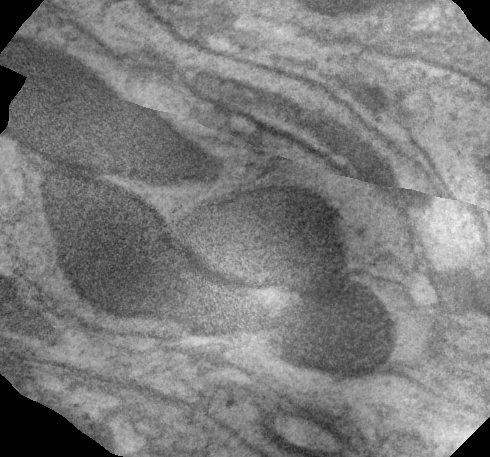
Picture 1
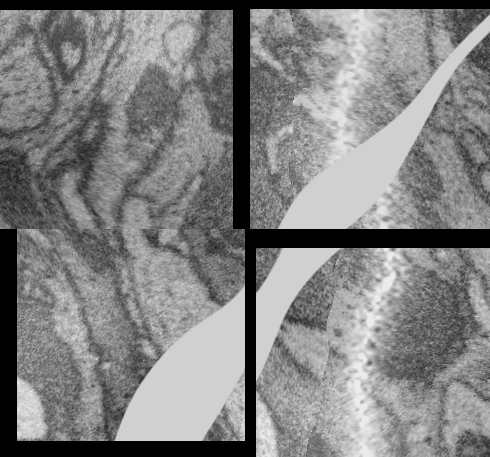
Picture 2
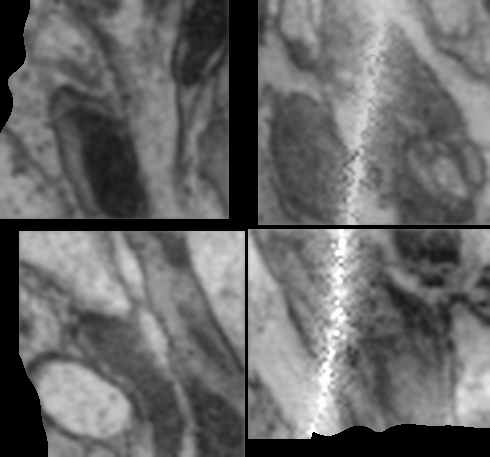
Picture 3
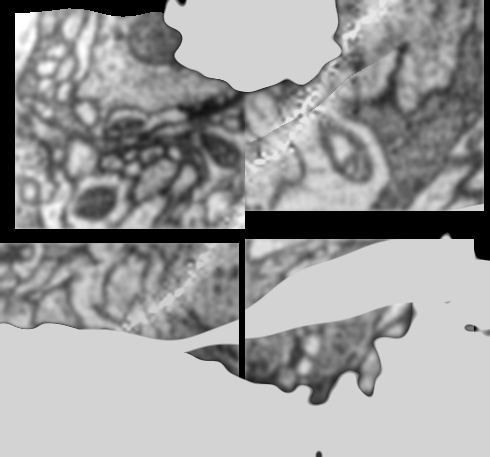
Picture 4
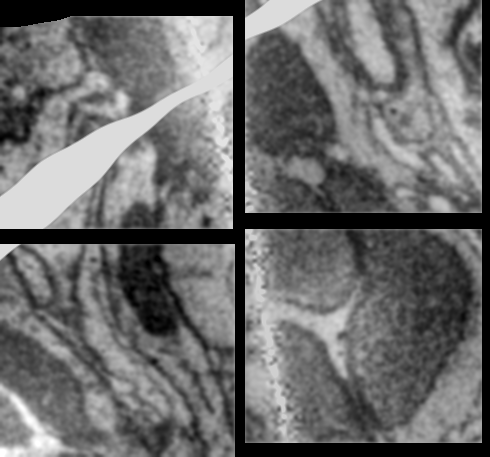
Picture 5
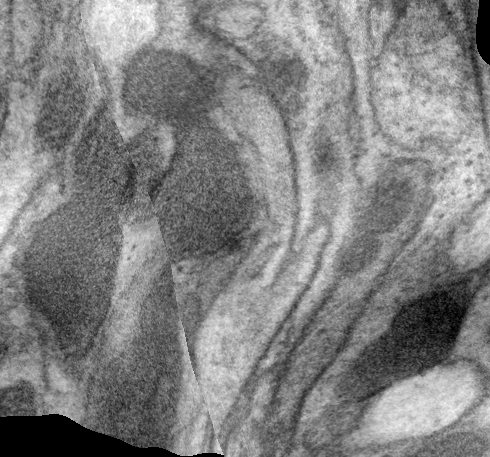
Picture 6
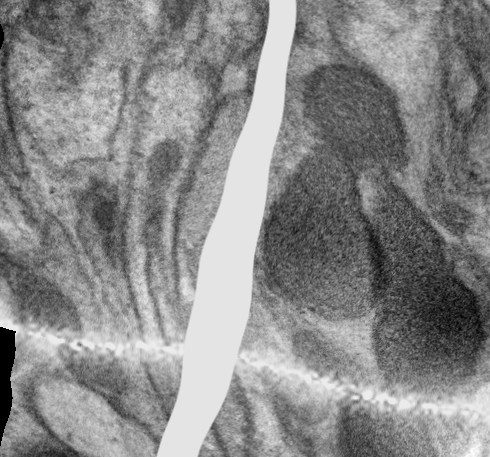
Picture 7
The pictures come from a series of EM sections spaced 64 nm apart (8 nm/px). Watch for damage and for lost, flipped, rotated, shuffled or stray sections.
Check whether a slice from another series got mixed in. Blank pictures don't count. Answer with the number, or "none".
4

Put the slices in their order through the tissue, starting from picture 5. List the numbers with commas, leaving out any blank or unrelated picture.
5, 1, 7, 6, 2, 3

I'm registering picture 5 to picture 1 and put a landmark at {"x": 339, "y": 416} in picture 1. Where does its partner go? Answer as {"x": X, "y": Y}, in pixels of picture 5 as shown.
{"x": 330, "y": 24}

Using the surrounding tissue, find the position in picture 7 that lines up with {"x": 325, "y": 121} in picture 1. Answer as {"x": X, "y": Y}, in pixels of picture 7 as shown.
{"x": 145, "y": 233}

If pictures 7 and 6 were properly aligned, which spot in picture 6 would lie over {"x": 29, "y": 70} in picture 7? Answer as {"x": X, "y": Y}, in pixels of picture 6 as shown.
{"x": 452, "y": 72}

